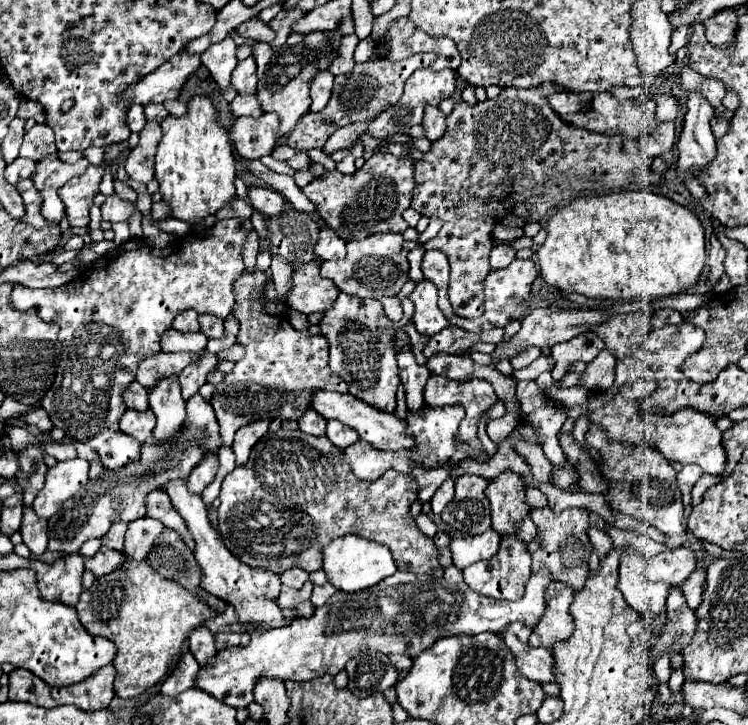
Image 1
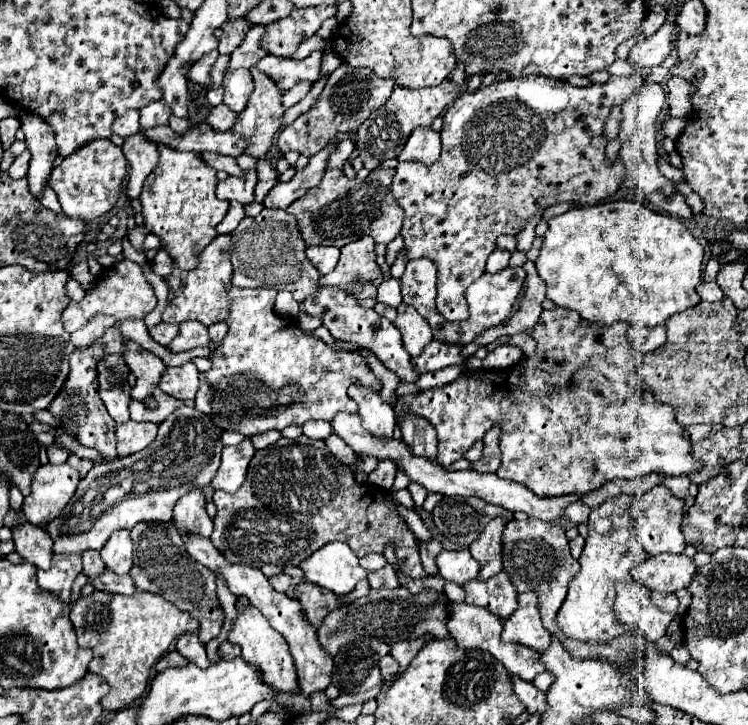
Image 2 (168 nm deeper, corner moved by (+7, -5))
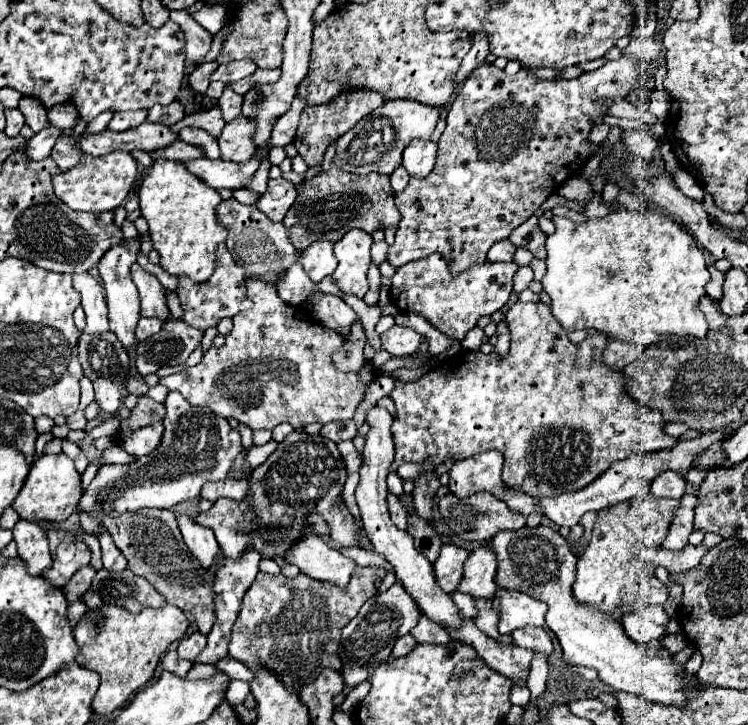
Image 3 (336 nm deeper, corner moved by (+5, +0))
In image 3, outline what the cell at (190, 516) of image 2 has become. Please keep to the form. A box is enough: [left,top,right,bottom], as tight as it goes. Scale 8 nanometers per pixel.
[176,515,220,569]

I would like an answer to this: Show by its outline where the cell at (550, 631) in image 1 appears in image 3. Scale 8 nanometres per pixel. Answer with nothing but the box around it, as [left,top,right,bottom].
[498,589,546,635]

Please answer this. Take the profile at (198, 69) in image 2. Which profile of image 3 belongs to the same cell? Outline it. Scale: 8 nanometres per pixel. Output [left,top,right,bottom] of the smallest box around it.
[172,11,212,67]

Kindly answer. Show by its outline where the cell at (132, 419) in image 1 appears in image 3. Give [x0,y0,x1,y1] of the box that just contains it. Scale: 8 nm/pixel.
[118,423,164,457]

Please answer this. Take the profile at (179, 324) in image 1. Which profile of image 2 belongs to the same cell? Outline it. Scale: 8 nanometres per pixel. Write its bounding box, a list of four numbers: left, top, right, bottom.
[148,322,178,346]

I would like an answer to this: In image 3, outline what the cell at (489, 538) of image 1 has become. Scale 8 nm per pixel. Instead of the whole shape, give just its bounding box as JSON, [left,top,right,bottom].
[434,545,470,593]

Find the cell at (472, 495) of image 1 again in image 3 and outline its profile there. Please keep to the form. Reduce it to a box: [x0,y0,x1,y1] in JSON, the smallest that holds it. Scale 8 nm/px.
[438,493,526,541]

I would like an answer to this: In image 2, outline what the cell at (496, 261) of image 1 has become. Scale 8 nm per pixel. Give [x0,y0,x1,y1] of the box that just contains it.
[486,248,510,272]

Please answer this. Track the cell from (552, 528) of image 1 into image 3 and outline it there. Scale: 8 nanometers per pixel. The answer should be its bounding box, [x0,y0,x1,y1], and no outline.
[492,525,702,707]

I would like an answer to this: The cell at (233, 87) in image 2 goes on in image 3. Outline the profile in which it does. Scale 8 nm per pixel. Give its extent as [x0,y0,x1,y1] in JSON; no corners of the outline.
[218,85,242,121]

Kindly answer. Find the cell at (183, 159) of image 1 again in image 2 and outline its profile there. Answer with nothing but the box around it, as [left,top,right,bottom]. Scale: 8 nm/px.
[138,144,228,270]

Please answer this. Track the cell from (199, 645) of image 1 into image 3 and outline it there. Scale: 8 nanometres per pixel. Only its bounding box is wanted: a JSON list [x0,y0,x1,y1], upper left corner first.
[178,631,206,661]

